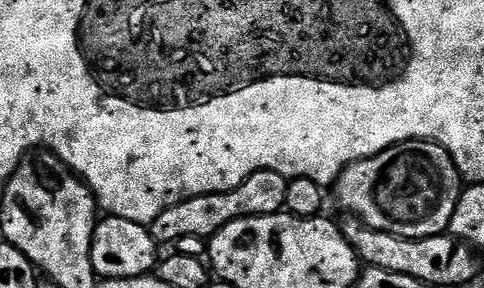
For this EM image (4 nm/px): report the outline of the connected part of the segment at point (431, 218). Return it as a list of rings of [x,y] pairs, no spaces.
[[[405,141],[402,145],[393,145],[379,155],[351,163],[335,182],[337,201],[349,215],[380,233],[390,233],[416,241],[440,237],[448,230],[462,188],[463,178],[451,155],[434,141]]]

